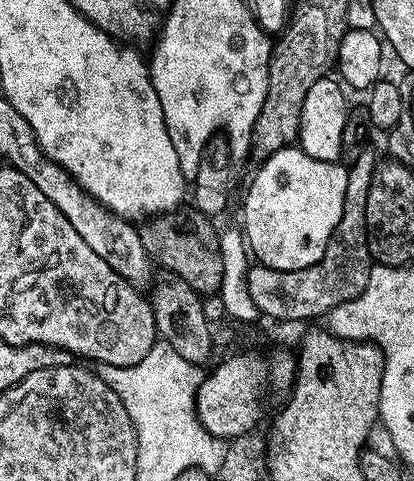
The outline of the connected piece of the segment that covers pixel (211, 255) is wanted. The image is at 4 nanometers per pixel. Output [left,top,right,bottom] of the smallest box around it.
[142,206,228,297]

